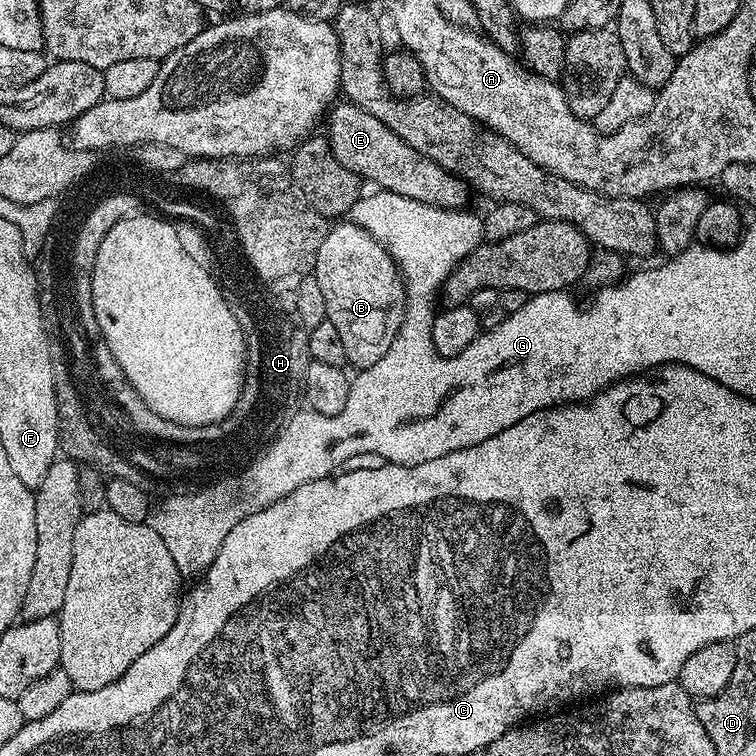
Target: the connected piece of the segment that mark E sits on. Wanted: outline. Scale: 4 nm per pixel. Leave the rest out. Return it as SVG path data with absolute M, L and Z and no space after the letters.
M336 102L326 116L326 139L334 158L346 166L346 170L359 174L365 181L373 180L377 189L402 194L418 202L426 202L439 208L463 209L468 200L470 185L462 176L448 172L429 156L424 156L386 126L378 122L374 114L362 110L351 102Z

